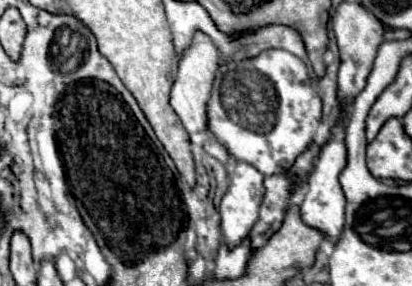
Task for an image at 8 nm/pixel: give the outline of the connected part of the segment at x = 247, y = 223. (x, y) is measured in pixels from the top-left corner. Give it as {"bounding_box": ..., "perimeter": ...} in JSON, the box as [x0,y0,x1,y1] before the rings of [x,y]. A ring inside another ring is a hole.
{"bounding_box":[221,163,265,249],"perimeter":[[[237,163],[233,171],[229,173],[229,189],[223,195],[221,201],[221,243],[227,245],[227,249],[237,247],[251,231],[255,221],[259,219],[259,205],[263,201],[265,187],[263,187],[263,173],[259,173],[253,165],[249,163]]]}

